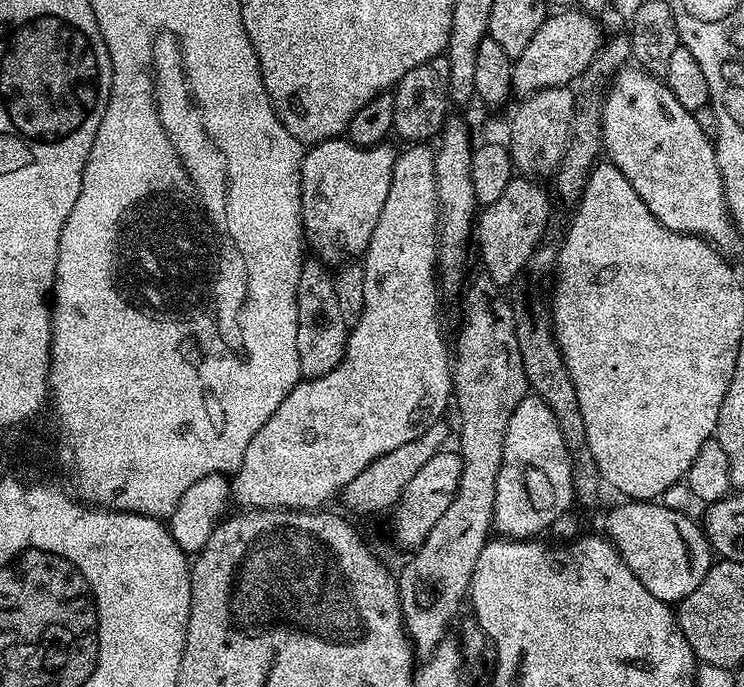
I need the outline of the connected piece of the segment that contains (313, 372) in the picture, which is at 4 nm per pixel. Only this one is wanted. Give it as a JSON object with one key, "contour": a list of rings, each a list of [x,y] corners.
{"contour":[[[305,259],[298,278],[298,362],[301,377],[304,378],[321,376],[334,370],[334,366],[342,362],[348,345],[350,326],[342,318],[342,310],[338,310],[338,298],[332,285],[333,273],[323,267],[327,268],[319,259]]]}

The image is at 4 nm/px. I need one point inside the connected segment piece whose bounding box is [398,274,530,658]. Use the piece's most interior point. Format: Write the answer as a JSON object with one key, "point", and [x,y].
{"point":[488,381]}

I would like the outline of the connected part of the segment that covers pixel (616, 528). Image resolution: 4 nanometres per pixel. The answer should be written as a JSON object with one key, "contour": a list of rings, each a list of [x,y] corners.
{"contour":[[[628,500],[620,503],[624,504],[609,510],[603,531],[607,539],[616,545],[620,557],[626,566],[630,566],[638,582],[642,582],[642,586],[646,586],[654,598],[669,606],[694,594],[714,563],[712,545],[703,527],[697,521],[695,524],[690,517],[660,504],[664,502]]]}

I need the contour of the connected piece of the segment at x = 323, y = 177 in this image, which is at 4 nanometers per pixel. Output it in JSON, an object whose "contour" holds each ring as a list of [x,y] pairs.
{"contour":[[[337,138],[313,144],[305,151],[300,183],[304,238],[311,247],[313,244],[320,251],[318,256],[321,261],[356,258],[368,249],[374,226],[378,226],[378,214],[382,214],[386,194],[390,194],[390,178],[394,174],[394,162],[398,155],[397,149],[392,149],[390,145],[385,142],[363,148],[347,138]]]}

